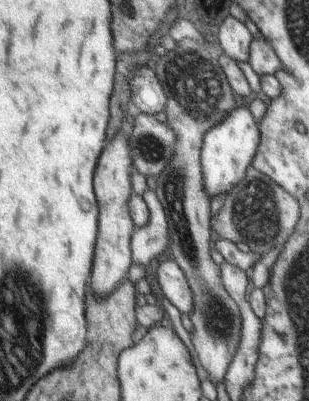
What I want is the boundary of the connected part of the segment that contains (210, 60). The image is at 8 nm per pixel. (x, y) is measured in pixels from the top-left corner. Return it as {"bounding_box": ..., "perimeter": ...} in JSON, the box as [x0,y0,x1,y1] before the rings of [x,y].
{"bounding_box":[154,38,241,385],"perimeter":[[[188,38],[176,40],[173,50],[167,50],[157,58],[155,76],[166,96],[162,112],[175,140],[167,164],[157,173],[154,191],[168,226],[167,255],[177,261],[192,291],[192,311],[188,314],[193,326],[190,340],[206,379],[216,385],[224,380],[228,364],[237,350],[241,323],[238,306],[223,288],[220,268],[209,257],[212,245],[209,239],[209,199],[202,181],[200,148],[205,131],[236,107],[234,92],[218,65],[217,56]]]}

